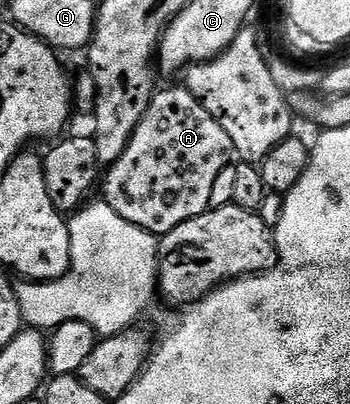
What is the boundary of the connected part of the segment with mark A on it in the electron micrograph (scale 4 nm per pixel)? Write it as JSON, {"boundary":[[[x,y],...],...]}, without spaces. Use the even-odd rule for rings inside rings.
{"boundary":[[[159,89],[144,112],[144,120],[136,124],[124,156],[105,171],[100,194],[102,190],[101,197],[116,216],[161,236],[210,209],[216,176],[231,165],[233,154],[228,132],[212,120],[212,112],[190,90]]]}

